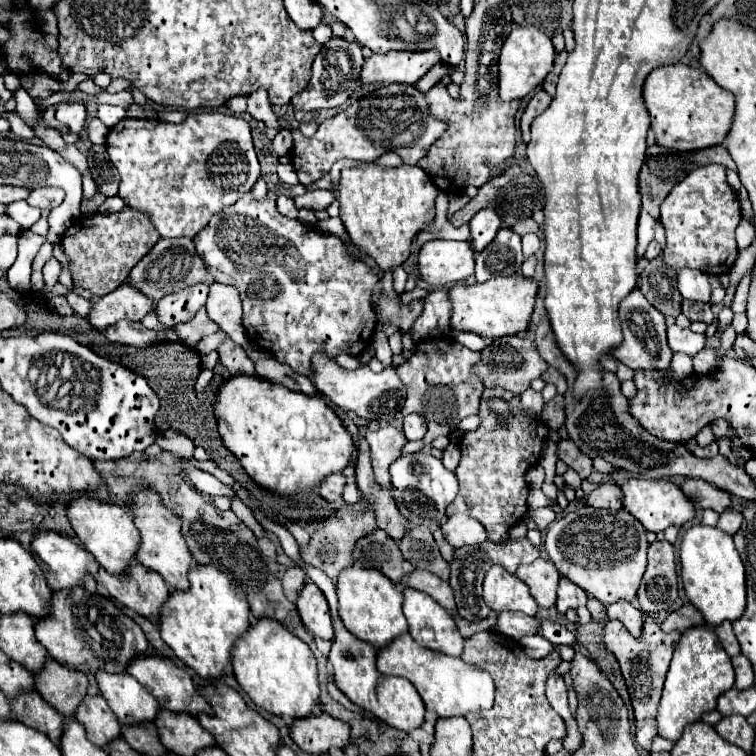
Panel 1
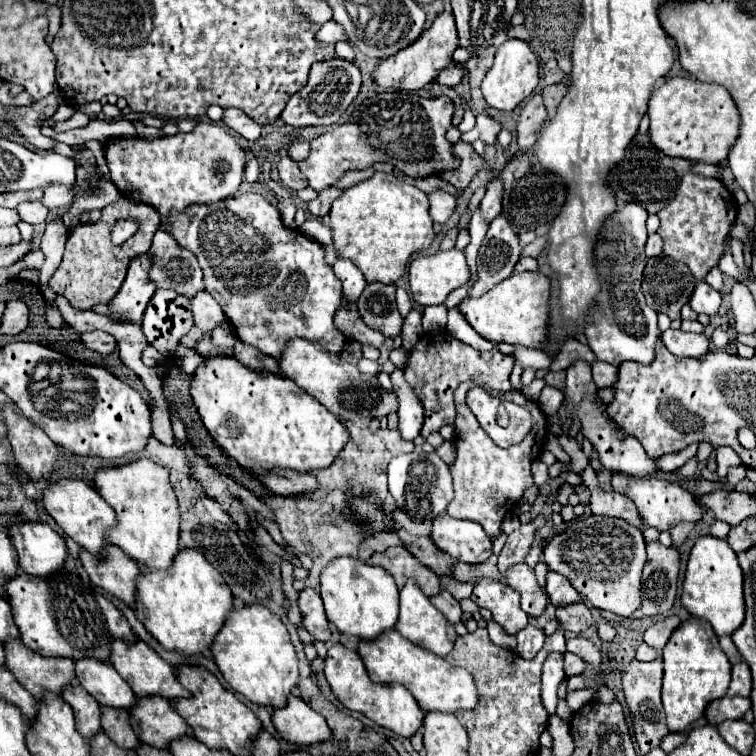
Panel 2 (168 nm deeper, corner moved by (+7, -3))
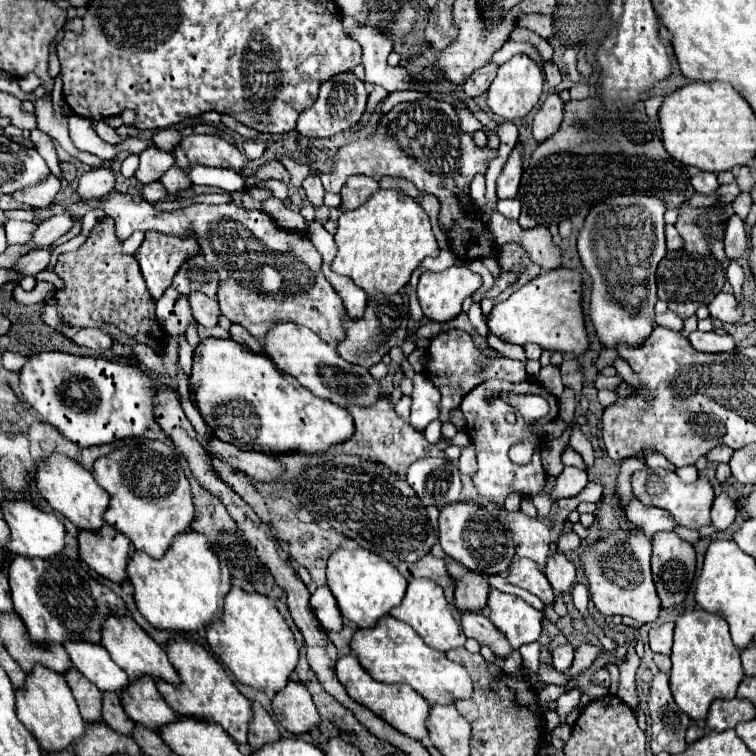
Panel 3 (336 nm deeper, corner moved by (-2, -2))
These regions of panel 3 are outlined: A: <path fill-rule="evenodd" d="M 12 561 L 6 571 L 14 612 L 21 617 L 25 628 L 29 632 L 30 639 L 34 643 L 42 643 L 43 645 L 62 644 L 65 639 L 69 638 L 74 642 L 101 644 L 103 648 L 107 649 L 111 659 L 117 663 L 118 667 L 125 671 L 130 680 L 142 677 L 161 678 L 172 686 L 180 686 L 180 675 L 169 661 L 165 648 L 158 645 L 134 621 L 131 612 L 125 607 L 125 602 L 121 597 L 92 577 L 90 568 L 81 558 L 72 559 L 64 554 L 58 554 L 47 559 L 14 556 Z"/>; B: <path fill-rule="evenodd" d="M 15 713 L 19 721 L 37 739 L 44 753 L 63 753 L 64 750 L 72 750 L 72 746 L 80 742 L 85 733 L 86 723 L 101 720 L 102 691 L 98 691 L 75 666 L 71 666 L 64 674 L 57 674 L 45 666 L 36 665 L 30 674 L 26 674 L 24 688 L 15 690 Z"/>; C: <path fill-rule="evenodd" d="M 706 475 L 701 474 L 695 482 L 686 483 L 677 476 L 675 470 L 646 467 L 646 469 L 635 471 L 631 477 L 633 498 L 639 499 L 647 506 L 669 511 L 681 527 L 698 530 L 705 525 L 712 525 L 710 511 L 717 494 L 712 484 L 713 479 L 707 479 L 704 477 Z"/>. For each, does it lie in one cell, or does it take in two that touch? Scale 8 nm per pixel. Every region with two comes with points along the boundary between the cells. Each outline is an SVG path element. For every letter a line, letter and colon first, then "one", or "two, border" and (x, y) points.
A: two, border (130, 615), (122, 617), (110, 616), (103, 623), (100, 643)
B: two, border (64, 674), (65, 681), (76, 701), (80, 716), (86, 722)
C: one

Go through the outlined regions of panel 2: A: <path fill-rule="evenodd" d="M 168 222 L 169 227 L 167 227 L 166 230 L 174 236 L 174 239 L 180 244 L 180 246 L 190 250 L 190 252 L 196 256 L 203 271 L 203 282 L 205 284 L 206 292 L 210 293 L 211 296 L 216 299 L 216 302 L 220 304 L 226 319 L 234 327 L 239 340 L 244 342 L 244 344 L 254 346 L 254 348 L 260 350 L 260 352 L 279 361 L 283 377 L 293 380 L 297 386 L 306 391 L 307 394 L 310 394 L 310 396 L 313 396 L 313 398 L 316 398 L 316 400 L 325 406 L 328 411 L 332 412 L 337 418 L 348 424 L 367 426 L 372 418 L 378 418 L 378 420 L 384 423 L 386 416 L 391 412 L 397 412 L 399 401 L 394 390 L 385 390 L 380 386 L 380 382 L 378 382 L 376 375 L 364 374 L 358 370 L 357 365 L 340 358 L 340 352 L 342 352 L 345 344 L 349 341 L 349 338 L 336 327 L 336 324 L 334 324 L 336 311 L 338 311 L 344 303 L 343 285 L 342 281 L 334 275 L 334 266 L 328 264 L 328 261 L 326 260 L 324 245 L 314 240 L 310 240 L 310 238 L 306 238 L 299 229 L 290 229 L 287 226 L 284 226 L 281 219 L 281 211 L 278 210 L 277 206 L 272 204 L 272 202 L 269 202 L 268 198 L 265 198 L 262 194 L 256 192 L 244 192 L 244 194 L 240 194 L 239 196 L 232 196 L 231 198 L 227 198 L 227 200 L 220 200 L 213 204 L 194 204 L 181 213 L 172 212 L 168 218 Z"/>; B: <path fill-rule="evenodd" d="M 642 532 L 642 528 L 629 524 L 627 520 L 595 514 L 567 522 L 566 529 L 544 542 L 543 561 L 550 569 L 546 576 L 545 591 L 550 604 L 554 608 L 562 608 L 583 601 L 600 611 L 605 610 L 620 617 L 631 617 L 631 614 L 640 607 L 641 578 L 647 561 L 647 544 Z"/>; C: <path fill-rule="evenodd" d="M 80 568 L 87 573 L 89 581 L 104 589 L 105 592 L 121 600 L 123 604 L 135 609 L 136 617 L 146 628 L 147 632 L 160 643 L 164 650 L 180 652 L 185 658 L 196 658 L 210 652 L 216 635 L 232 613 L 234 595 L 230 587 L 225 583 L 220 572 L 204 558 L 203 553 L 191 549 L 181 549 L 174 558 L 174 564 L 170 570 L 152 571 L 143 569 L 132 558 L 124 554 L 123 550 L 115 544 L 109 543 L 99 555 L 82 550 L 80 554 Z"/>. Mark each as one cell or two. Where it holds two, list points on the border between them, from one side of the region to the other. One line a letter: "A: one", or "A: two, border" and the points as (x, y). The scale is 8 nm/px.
A: two, border (339, 355), (331, 353), (316, 341), (293, 337), (283, 348), (279, 360)
B: two, border (550, 570), (552, 569), (560, 573), (580, 594), (583, 600)
C: two, border (142, 568), (136, 580), (134, 607)

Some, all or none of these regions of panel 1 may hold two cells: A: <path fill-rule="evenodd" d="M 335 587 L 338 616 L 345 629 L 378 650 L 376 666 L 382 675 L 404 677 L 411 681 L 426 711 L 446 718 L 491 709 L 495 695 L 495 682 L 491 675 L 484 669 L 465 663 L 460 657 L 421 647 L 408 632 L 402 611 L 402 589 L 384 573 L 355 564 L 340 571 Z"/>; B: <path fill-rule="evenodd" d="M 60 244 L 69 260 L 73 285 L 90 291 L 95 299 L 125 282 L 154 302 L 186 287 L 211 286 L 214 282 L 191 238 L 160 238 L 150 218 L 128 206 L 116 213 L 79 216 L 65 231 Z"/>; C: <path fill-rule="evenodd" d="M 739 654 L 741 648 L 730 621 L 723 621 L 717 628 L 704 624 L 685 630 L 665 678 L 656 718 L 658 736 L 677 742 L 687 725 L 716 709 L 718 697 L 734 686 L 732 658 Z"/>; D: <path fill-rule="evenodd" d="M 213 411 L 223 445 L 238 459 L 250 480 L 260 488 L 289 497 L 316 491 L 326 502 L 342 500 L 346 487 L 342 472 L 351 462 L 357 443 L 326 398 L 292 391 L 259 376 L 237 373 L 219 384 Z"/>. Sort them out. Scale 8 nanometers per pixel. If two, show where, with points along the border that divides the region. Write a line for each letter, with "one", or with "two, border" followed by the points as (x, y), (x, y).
A: two, border (408, 632), (395, 636), (378, 650)
B: two, border (159, 237), (132, 267), (125, 279), (126, 281)
C: two, border (714, 628), (714, 633), (722, 648), (732, 657)
D: two, border (341, 474), (329, 474), (315, 487), (315, 490)

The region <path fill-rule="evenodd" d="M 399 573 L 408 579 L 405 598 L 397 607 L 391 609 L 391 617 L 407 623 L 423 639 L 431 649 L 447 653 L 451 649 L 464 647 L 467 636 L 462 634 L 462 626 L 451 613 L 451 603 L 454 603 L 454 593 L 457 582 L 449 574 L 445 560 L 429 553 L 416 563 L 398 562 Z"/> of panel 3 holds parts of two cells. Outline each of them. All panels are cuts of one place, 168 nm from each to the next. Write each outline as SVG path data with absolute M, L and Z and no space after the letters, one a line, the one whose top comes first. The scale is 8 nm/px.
M429 553L429 555L422 557L422 559L418 559L416 563L409 561L398 562L396 568L408 581L416 578L433 580L434 583L437 583L438 587L441 587L447 601L450 604L454 603L457 582L454 582L453 577L449 574L444 559Z
M416 578L408 581L405 598L397 607L391 609L391 617L407 623L423 639L431 649L447 653L451 649L464 647L467 636L462 634L462 626L451 613L451 605L447 601L441 587L431 579Z

